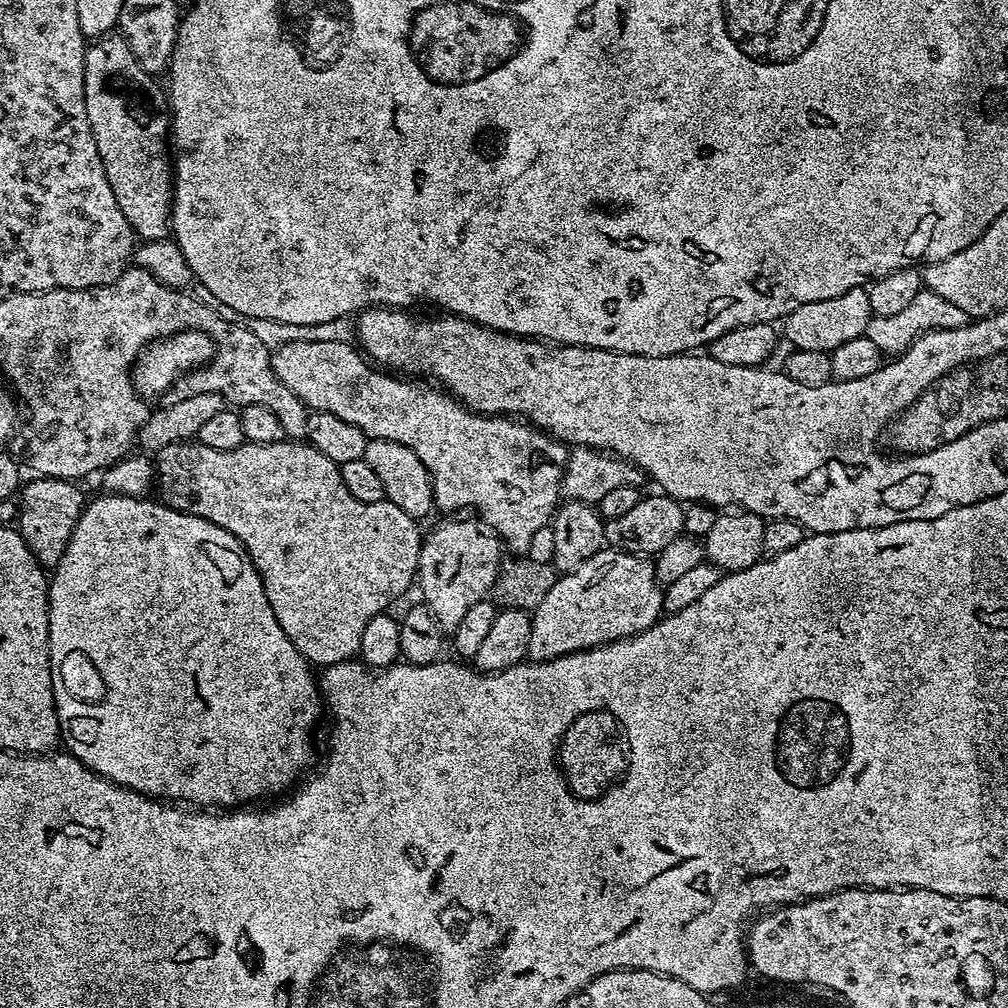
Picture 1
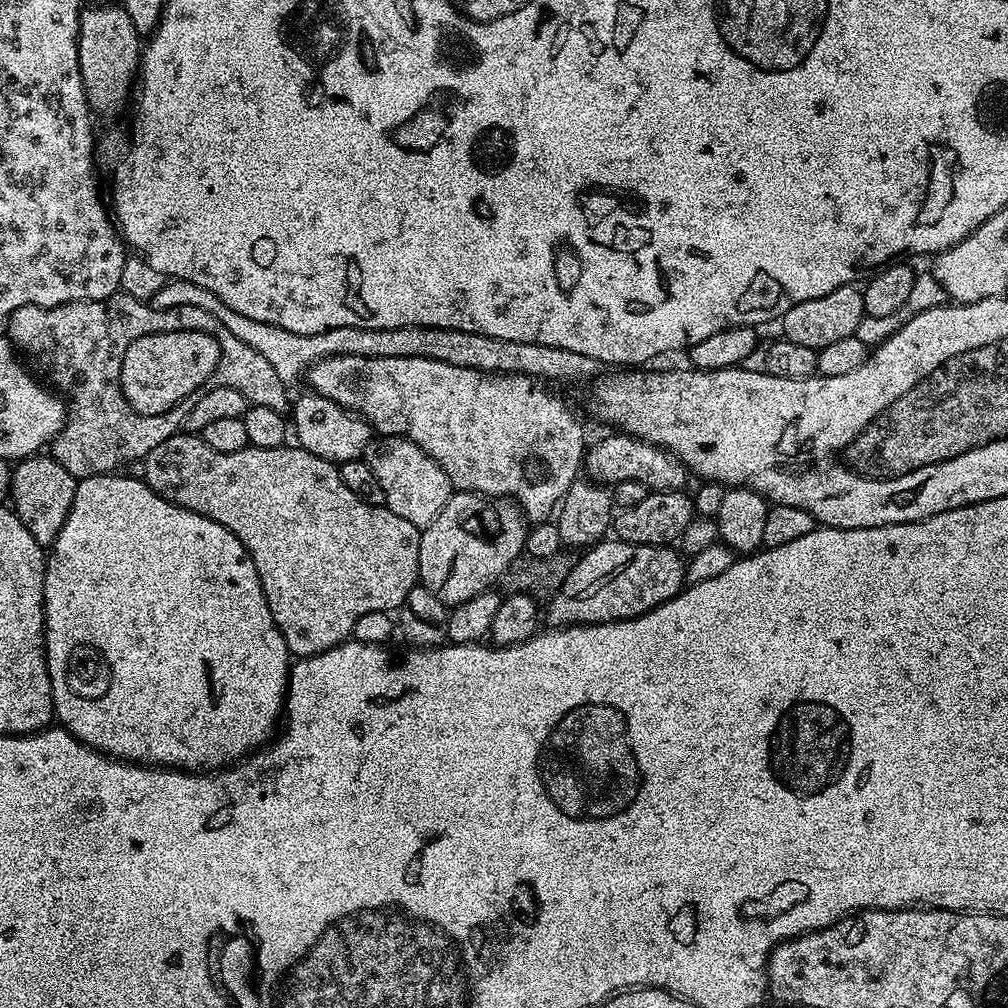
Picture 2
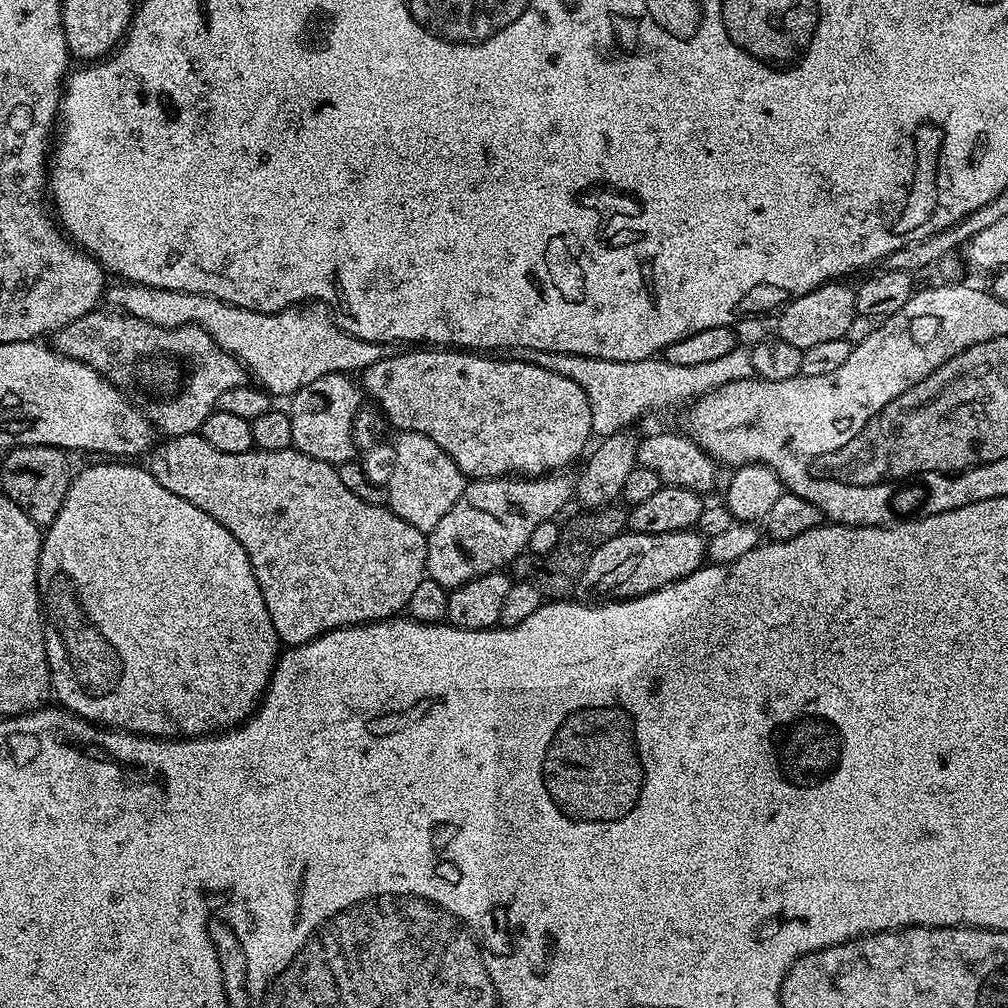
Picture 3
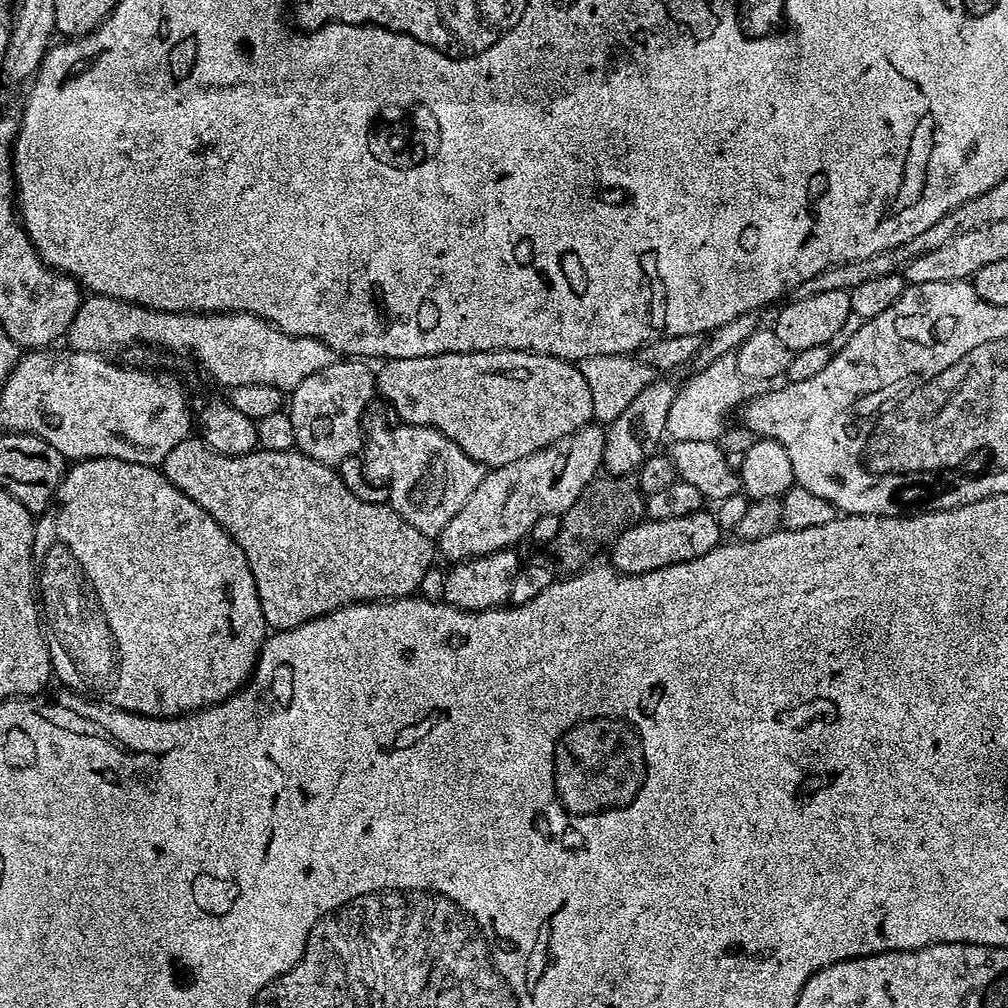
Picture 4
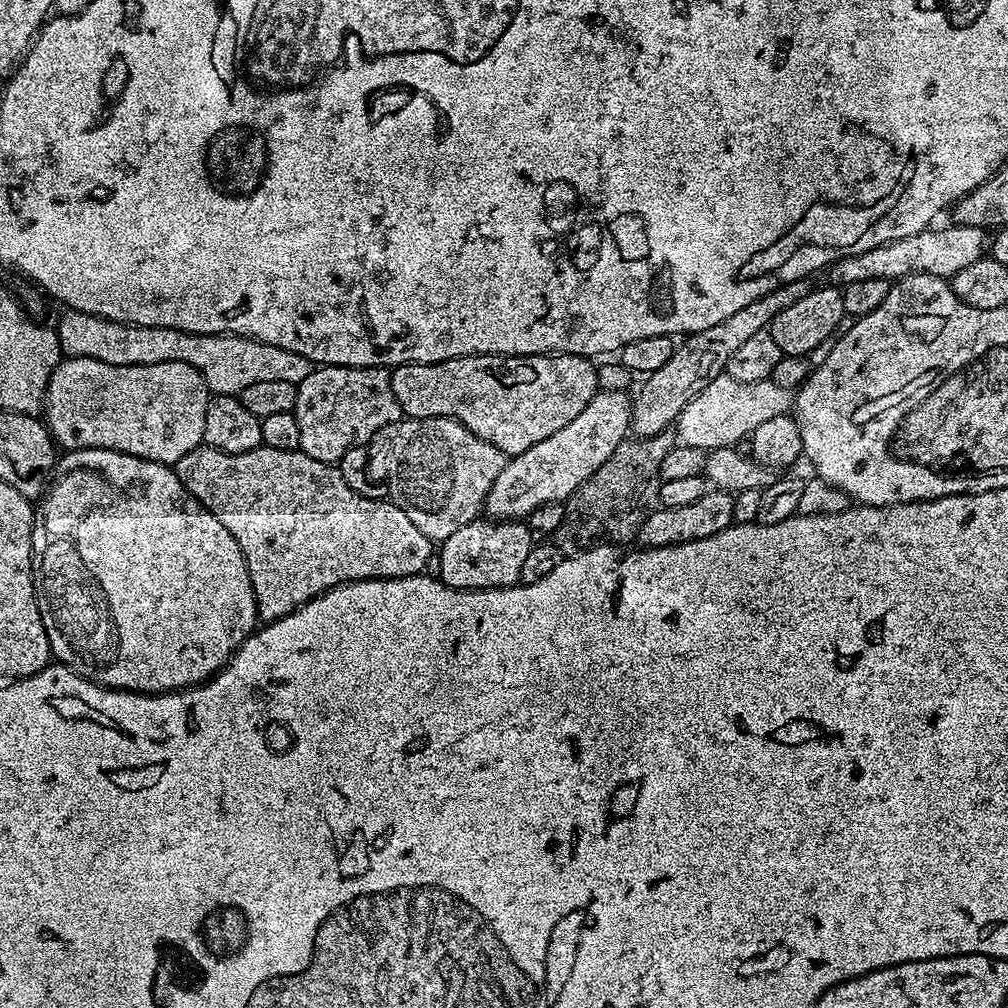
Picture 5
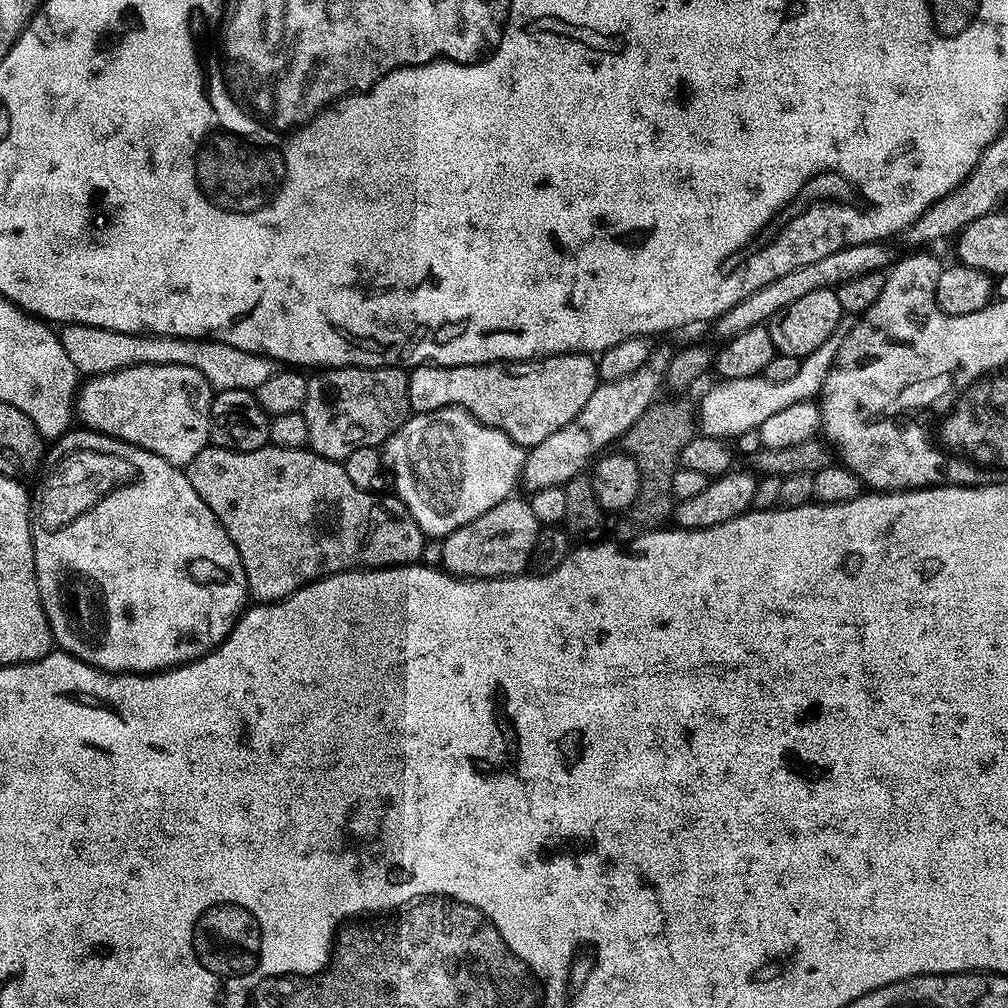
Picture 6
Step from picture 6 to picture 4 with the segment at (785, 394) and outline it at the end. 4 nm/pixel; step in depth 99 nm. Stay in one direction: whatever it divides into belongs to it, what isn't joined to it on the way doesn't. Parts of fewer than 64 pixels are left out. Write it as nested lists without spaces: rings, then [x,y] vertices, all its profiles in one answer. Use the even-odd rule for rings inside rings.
[[[731,355],[719,356],[717,360],[709,360],[703,367],[701,372],[694,373],[684,385],[682,383],[679,385],[674,402],[670,406],[667,435],[672,436],[673,441],[719,441],[720,435],[724,432],[724,419],[736,407],[737,411],[749,395],[749,385],[736,375]]]

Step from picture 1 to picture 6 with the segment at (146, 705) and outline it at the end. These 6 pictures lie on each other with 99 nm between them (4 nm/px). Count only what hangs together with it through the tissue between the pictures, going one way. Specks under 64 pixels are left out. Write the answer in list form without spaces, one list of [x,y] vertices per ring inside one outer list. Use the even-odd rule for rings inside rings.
[[[87,430],[76,431],[65,432],[60,437],[61,442],[80,444],[80,448],[104,448],[104,452],[116,452],[116,456],[124,456],[124,460],[132,460],[132,464],[136,464],[136,468],[140,468],[140,472],[144,472],[144,484],[136,484],[136,488],[128,488],[128,492],[120,492],[120,496],[112,496],[112,500],[104,500],[104,504],[100,504],[100,508],[96,508],[96,512],[88,512],[88,516],[84,516],[84,520],[76,520],[76,524],[72,524],[72,528],[64,528],[64,532],[60,532],[60,536],[48,536],[48,540],[32,540],[34,556],[40,556],[40,564],[36,568],[40,605],[44,607],[53,641],[63,651],[77,656],[82,662],[113,674],[167,672],[170,668],[188,664],[199,656],[211,652],[212,649],[218,648],[220,643],[232,633],[237,620],[240,619],[250,600],[246,570],[242,566],[242,558],[238,558],[238,550],[234,546],[234,542],[230,542],[230,534],[226,534],[222,522],[218,522],[218,518],[214,518],[214,510],[210,510],[210,506],[206,506],[206,502],[202,502],[202,498],[198,498],[198,490],[194,490],[194,486],[190,486],[187,471],[166,462],[166,458],[158,458],[158,454],[150,454],[150,450],[142,450],[133,444],[115,440],[112,436],[103,436],[100,432]]]

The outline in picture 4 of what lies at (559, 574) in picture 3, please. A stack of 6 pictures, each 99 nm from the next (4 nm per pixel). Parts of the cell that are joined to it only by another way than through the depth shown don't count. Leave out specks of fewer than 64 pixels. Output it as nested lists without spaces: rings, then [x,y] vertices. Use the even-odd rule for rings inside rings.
[[[608,474],[603,478],[593,480],[586,486],[586,490],[582,490],[578,502],[570,506],[566,522],[561,523],[558,534],[552,539],[551,559],[559,571],[561,568],[561,573],[575,574],[584,571],[599,557],[596,555],[603,548],[605,551],[623,532],[645,519],[646,497],[635,475]]]

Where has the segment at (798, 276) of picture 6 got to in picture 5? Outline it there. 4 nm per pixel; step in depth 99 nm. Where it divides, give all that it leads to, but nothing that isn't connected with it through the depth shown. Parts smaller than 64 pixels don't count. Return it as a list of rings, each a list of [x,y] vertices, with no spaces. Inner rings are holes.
[[[949,223],[948,228],[936,227],[926,227],[918,234],[910,234],[910,238],[898,238],[894,242],[883,244],[874,250],[866,250],[862,254],[843,256],[827,269],[826,275],[836,286],[843,286],[850,282],[866,282],[866,278],[882,278],[895,282],[904,276],[919,272],[950,278],[958,274],[958,270],[970,266],[970,262],[978,262],[985,255],[985,229],[953,223]]]

